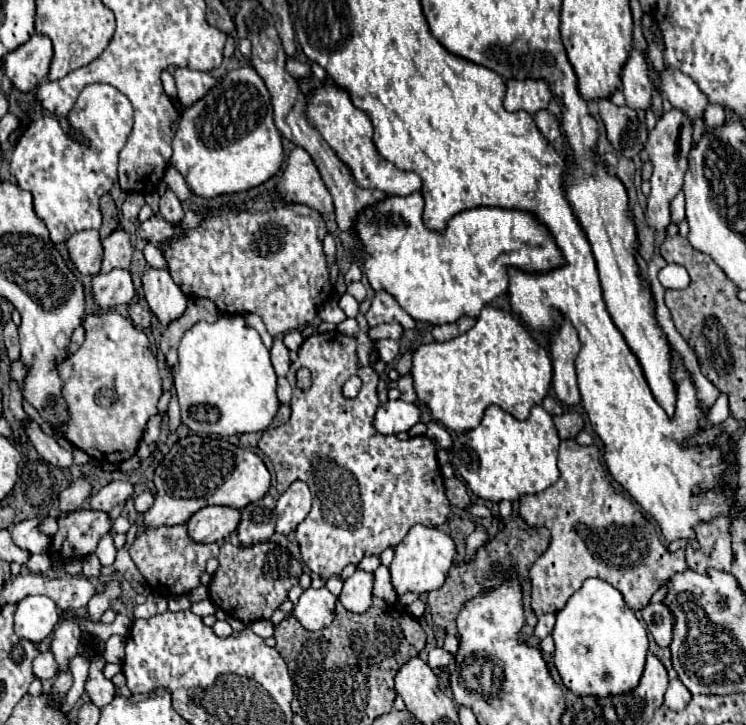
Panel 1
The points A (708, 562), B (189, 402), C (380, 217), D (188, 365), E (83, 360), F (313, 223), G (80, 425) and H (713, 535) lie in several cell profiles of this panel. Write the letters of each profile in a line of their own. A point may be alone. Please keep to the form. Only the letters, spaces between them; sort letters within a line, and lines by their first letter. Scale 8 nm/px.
A H
B D
C
E G
F

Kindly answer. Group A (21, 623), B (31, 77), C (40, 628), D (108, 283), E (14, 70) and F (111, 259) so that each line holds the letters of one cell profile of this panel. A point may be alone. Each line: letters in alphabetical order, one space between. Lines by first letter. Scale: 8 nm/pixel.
A C
B E
D
F

